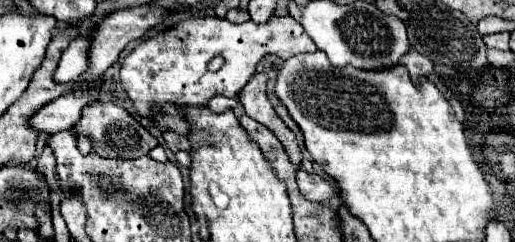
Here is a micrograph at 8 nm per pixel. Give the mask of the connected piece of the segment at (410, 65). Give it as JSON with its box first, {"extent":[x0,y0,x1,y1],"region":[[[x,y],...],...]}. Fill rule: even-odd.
{"extent":[400,48,432,84],"region":[[[410,48],[410,52],[402,56],[400,64],[404,64],[408,68],[408,72],[416,84],[418,84],[420,76],[428,76],[432,72],[432,62],[426,56],[418,54],[414,48]]]}

